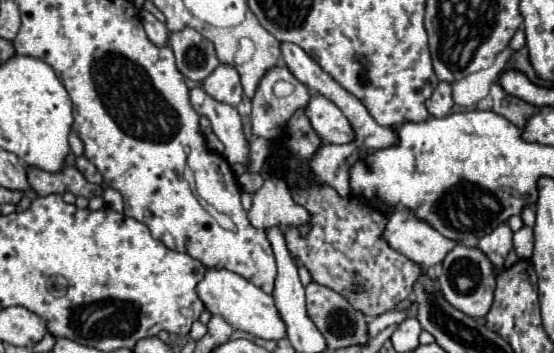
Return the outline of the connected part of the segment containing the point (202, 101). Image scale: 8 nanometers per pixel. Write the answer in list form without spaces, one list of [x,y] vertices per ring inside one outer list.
[[[201,87],[191,91],[191,105],[199,115],[205,115],[211,121],[213,133],[225,145],[223,157],[229,165],[249,165],[249,141],[243,135],[241,117],[235,107],[221,105],[213,97],[205,97]]]

